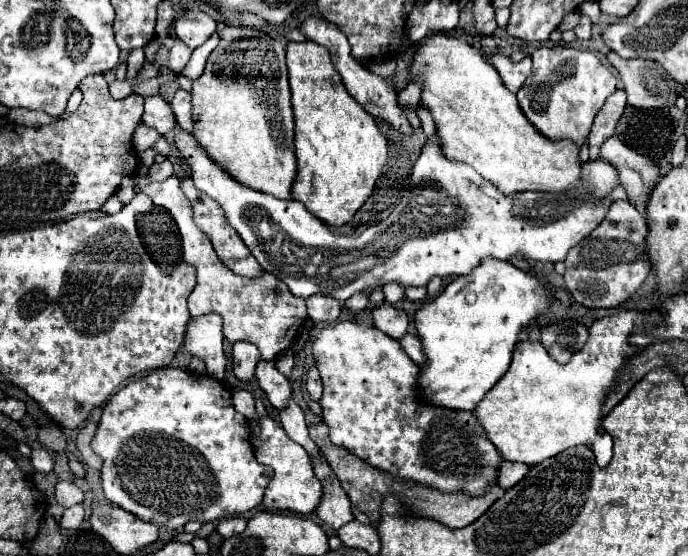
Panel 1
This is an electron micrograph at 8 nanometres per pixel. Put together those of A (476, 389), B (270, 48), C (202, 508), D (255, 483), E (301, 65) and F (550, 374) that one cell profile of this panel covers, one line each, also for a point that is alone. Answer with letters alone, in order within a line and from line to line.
A
B
C D
E
F

